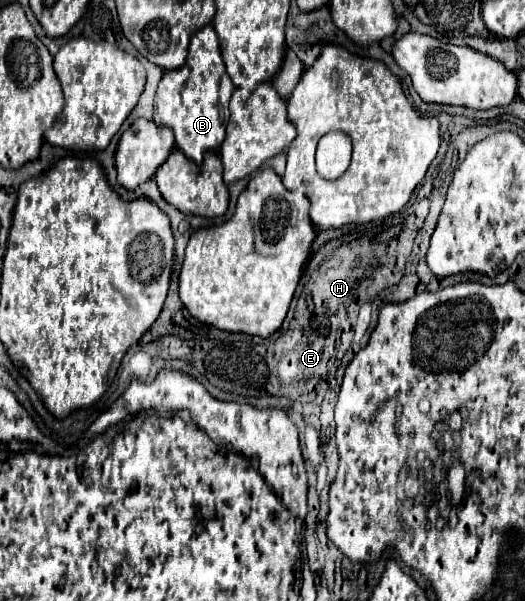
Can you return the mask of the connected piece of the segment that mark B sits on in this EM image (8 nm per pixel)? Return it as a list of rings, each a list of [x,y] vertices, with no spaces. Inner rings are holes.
[[[208,24],[192,36],[186,64],[178,70],[164,72],[162,80],[158,82],[154,100],[154,122],[172,128],[176,136],[176,146],[196,164],[202,164],[204,154],[220,148],[226,136],[226,124],[230,116],[228,102],[232,92],[234,84],[226,74],[216,32]]]

